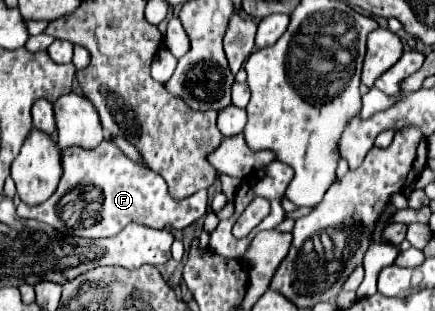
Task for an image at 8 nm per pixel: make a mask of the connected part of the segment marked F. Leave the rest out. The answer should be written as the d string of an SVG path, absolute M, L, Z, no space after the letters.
M103 140L97 148L85 150L85 148L67 148L63 150L63 178L59 182L59 188L55 190L55 194L37 204L37 206L29 206L21 202L16 207L21 218L35 218L39 222L43 222L43 214L47 216L47 224L51 224L53 228L65 228L65 224L61 224L61 216L57 216L57 208L53 208L53 204L57 204L59 194L71 192L73 188L83 188L83 186L97 186L101 188L103 194L103 204L101 204L101 220L97 224L93 224L93 228L85 228L85 232L81 232L81 236L85 238L107 238L107 236L115 236L119 234L129 222L137 222L155 230L163 230L163 228L173 228L173 230L183 230L189 224L193 224L197 218L203 217L209 206L209 198L207 190L200 190L187 198L173 198L169 196L167 188L161 188L161 176L149 168L143 168L141 164L135 164L133 160L129 160L113 142Z

